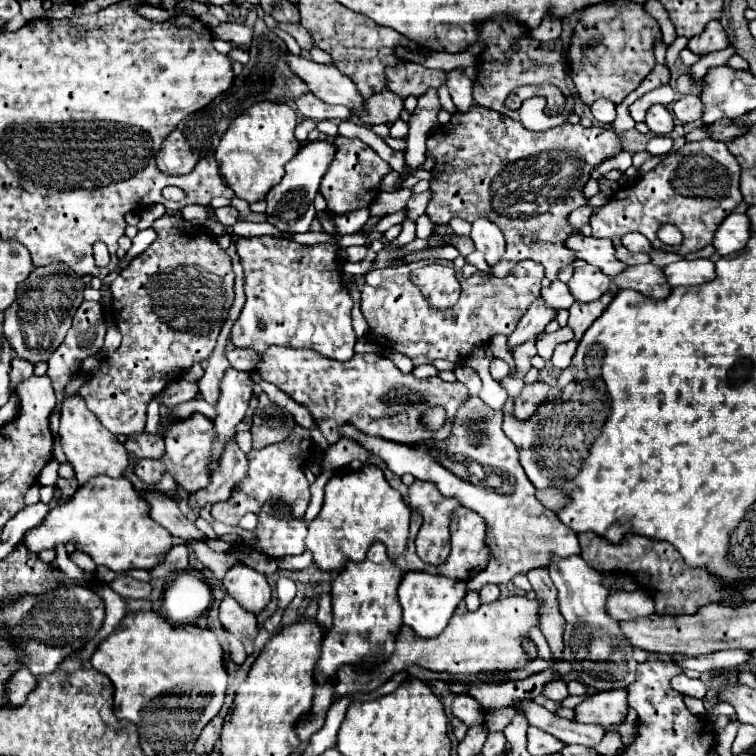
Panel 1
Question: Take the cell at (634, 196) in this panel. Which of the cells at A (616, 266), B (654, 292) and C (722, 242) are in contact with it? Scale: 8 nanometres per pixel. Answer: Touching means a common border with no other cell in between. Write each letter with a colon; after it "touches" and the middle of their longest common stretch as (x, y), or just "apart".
A: touches (613, 247)
B: touches (639, 264)
C: touches (718, 225)

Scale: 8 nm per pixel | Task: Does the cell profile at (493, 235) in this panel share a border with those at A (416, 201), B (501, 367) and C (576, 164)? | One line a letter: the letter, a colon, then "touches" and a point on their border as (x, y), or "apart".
A: apart
B: apart
C: touches (500, 230)

